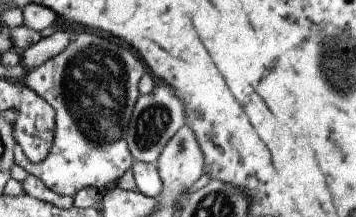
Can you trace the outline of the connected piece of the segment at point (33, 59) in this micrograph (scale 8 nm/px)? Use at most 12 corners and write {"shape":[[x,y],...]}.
{"shape":[[56,29],[50,37],[22,51],[20,65],[38,69],[62,53],[68,33]]}

